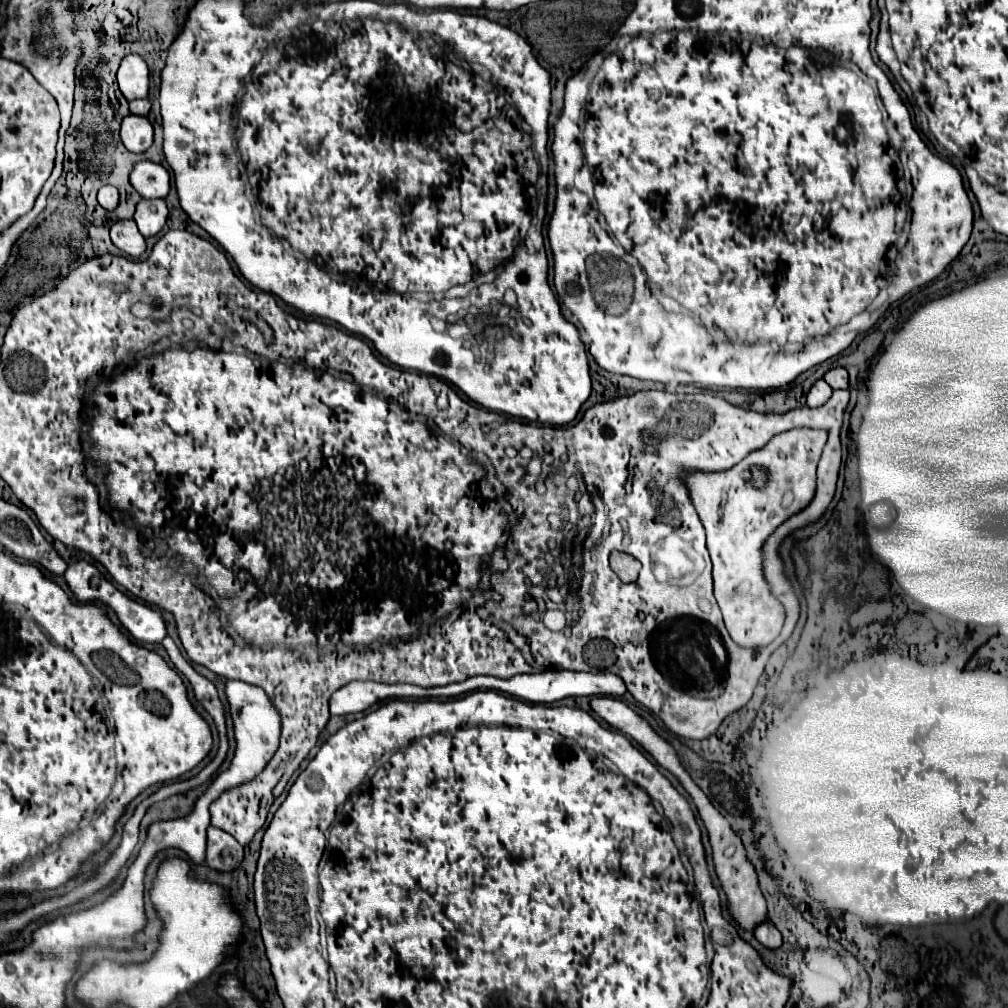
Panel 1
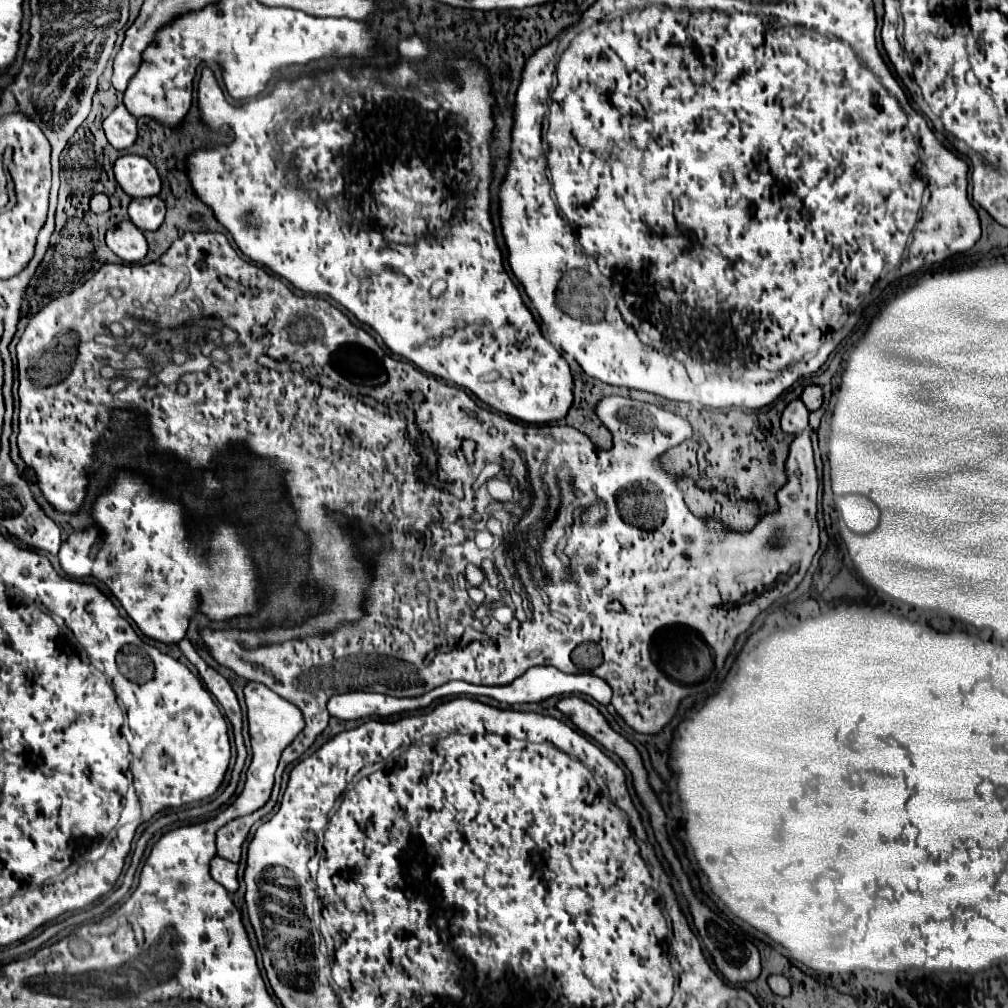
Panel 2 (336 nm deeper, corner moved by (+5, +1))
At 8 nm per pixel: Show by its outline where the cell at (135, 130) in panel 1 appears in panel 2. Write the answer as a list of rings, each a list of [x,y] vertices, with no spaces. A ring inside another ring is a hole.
[[[117,105],[115,111],[103,121],[103,129],[107,135],[107,141],[115,149],[127,149],[137,139],[137,119],[127,113],[125,105]]]

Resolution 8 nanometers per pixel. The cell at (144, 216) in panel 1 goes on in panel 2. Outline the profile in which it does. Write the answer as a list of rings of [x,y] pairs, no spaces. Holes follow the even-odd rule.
[[[159,197],[133,199],[129,205],[129,217],[141,231],[155,231],[165,219],[165,203]]]

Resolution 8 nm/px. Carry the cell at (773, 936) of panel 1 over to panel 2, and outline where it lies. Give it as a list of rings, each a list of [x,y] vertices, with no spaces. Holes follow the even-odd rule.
[[[771,975],[769,977],[769,987],[779,997],[789,997],[791,995],[791,985],[783,975]]]

